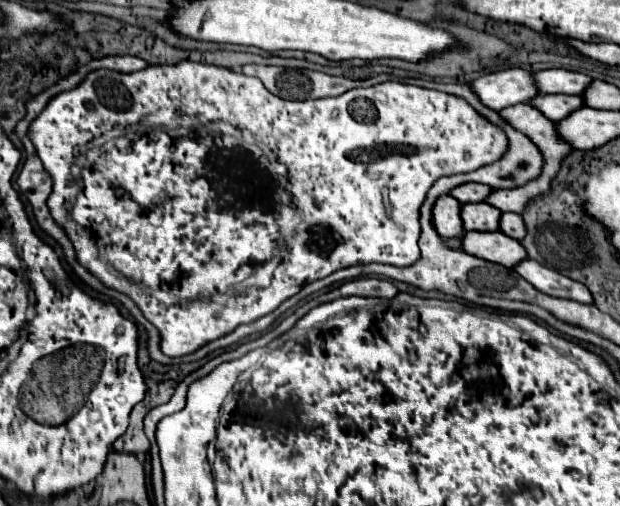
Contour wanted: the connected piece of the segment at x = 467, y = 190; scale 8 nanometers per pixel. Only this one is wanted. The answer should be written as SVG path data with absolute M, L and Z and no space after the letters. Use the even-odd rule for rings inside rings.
M463 183L455 189L449 191L451 197L455 197L459 203L479 203L485 199L485 195L489 195L489 187L479 185L479 183Z

